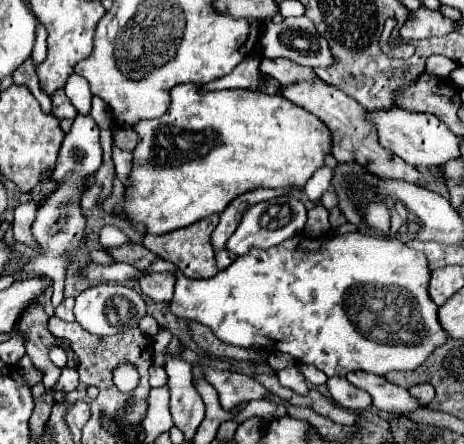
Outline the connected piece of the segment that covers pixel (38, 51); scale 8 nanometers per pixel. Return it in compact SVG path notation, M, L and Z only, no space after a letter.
M36 16L35 18L37 20L37 30L31 57L34 61L34 65L38 66L38 64L41 64L46 59L46 54L47 54L46 39L48 33L45 27L39 22Z

